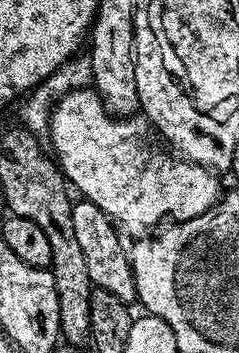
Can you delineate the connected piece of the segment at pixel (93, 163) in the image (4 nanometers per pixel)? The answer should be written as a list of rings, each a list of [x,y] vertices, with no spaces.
[[[94,88],[75,89],[55,102],[49,114],[50,133],[51,145],[55,148],[53,157],[64,178],[72,186],[75,184],[79,188],[80,198],[101,207],[101,211],[105,211],[105,215],[120,234],[127,236],[128,233],[131,239],[146,238],[152,230],[164,224],[162,221],[166,217],[175,217],[171,219],[176,222],[193,219],[212,209],[221,196],[219,181],[215,178],[218,176],[212,170],[205,169],[192,161],[185,161],[172,152],[146,117],[113,115]]]

